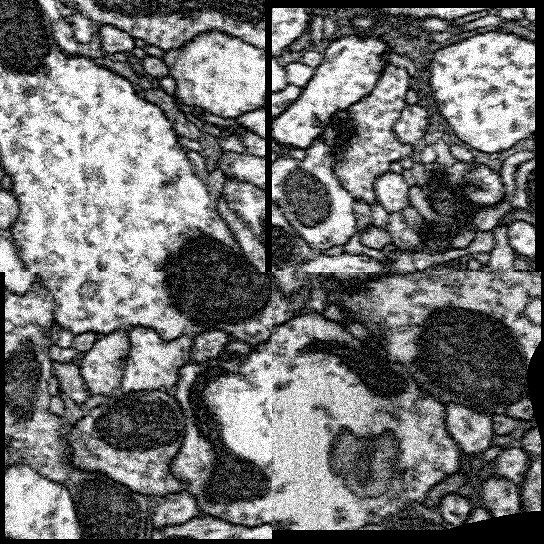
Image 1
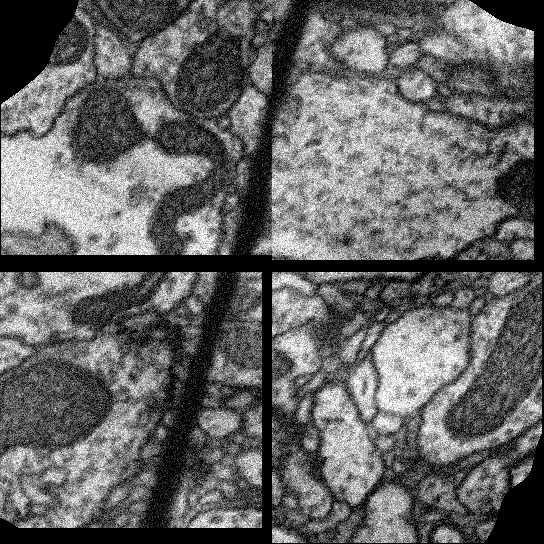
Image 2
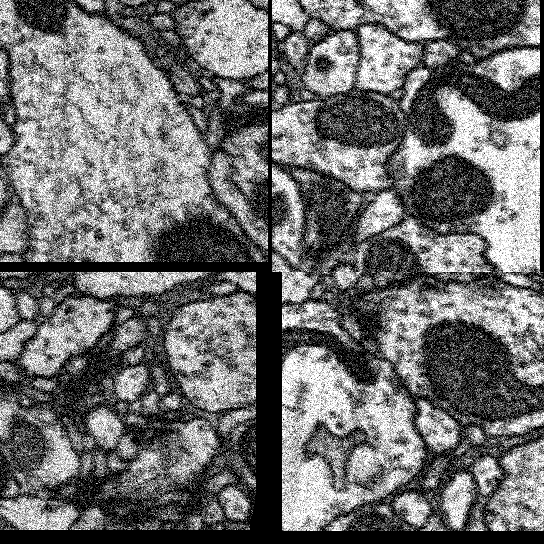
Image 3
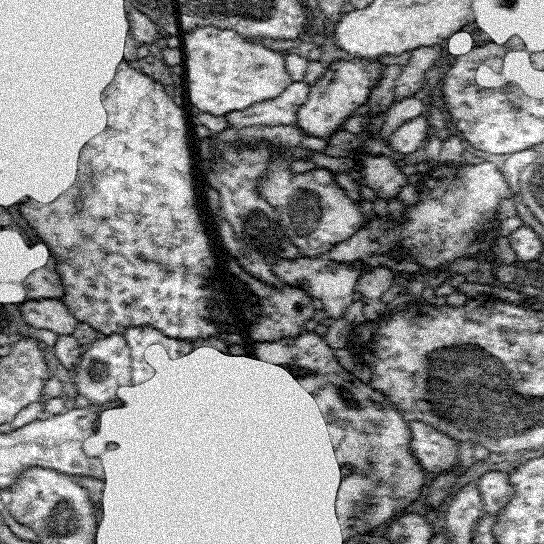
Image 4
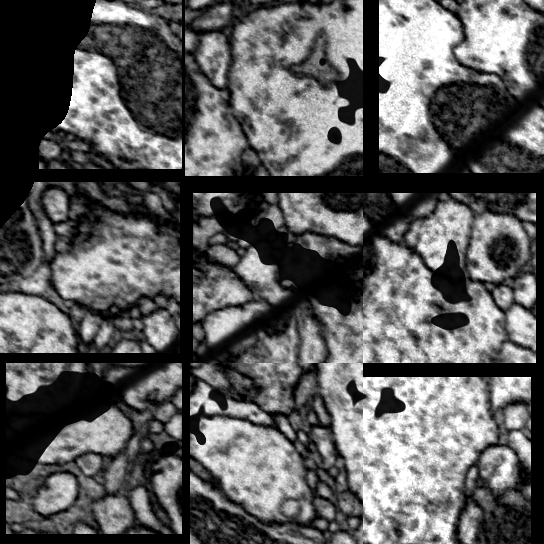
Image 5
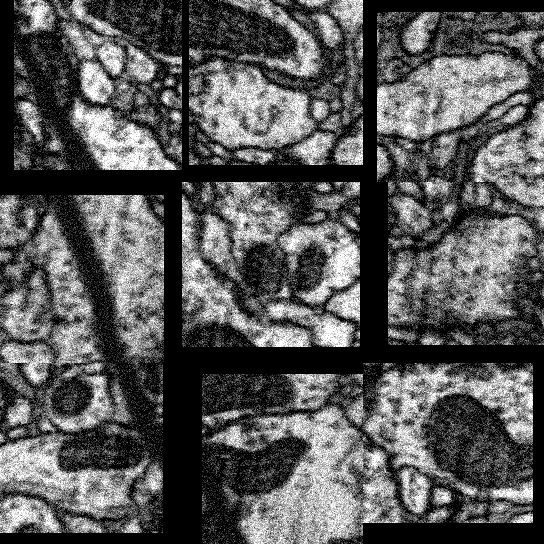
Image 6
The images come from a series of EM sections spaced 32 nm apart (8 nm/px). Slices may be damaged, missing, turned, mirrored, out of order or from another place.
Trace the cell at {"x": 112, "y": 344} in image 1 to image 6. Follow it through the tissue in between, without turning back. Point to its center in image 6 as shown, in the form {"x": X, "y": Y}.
{"x": 76, "y": 399}

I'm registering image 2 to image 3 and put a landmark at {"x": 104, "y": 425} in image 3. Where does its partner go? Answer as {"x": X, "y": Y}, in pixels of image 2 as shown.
{"x": 226, "y": 424}

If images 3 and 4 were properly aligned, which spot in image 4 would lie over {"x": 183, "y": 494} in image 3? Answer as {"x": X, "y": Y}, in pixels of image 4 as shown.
{"x": 473, "y": 241}

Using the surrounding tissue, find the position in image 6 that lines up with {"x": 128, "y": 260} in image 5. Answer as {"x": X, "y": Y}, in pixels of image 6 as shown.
{"x": 471, "y": 274}

